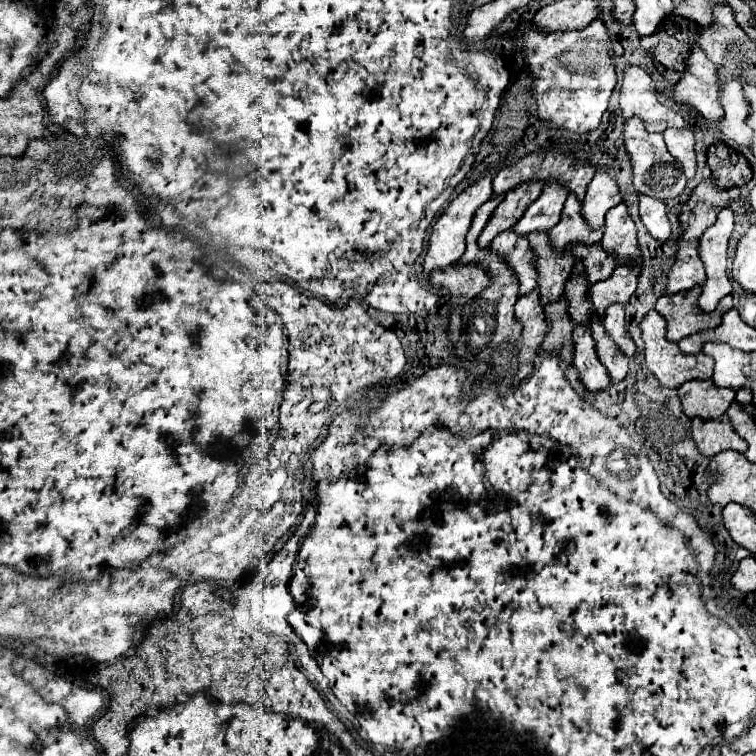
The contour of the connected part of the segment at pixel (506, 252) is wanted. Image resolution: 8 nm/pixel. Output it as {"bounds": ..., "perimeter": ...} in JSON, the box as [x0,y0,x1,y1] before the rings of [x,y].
{"bounds":[489,229,535,297],"perimeter":[[[507,229],[493,239],[489,251],[499,255],[517,277],[519,297],[535,289],[535,269],[531,269],[531,249],[527,249],[527,237],[515,237],[515,233]]]}

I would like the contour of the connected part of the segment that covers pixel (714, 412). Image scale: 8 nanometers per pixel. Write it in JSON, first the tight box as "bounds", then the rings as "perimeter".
{"bounds":[677,381,735,419],"perimeter":[[[687,381],[677,389],[677,395],[683,405],[683,413],[687,417],[701,419],[719,419],[725,415],[729,405],[735,399],[735,391],[721,389],[707,381]]]}

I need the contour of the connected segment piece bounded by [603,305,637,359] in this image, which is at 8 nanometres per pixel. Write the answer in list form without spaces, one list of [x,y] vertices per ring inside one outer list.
[[[611,305],[605,311],[603,325],[605,325],[607,335],[615,341],[615,345],[631,359],[637,353],[637,347],[631,341],[631,337],[627,333],[627,327],[625,327],[625,309],[623,309],[623,305]]]

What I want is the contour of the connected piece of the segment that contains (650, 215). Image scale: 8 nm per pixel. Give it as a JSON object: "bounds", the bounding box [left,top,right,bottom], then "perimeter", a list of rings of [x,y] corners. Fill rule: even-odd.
{"bounds":[639,195,671,243],"perimeter":[[[639,195],[639,213],[647,231],[655,239],[665,243],[667,237],[671,235],[671,223],[667,219],[667,205],[661,199]]]}

